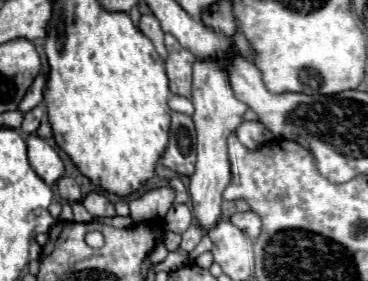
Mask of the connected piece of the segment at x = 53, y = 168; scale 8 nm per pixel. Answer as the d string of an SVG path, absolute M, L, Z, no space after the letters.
M28 135L28 159L32 169L48 183L54 185L64 175L64 163L60 155L38 135Z

